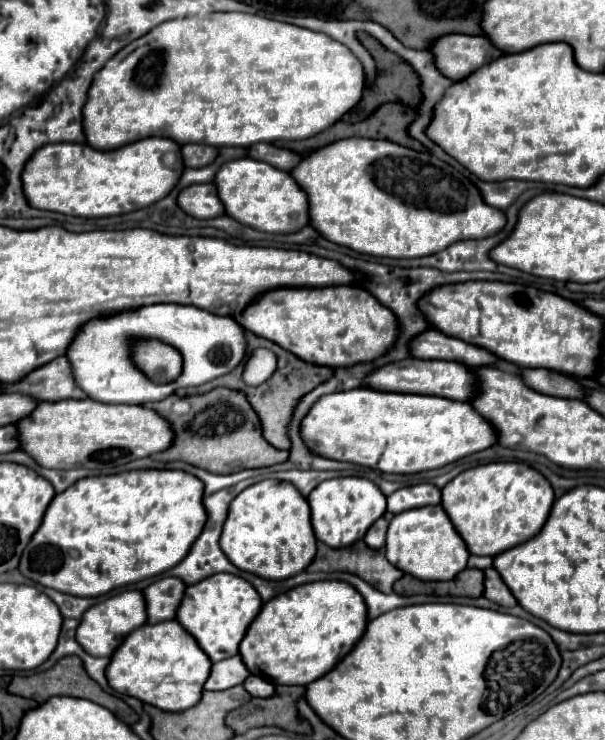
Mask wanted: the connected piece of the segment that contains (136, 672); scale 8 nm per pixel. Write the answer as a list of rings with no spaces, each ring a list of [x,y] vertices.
[[[173,619],[169,623],[145,623],[131,631],[127,639],[123,639],[121,647],[111,655],[105,675],[109,687],[117,693],[135,697],[163,711],[185,711],[201,699],[209,667],[209,657],[201,647],[197,647],[197,641],[181,627],[181,623]]]

